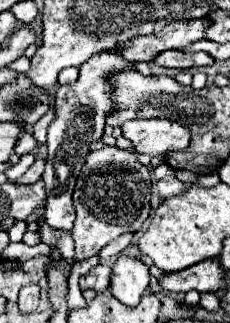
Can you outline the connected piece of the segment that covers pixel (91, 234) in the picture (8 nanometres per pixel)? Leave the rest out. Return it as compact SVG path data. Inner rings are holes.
M104 146L102 150L90 152L74 188L74 208L74 258L86 260L120 234L138 232L142 228L150 212L150 170L136 160L134 152L124 152L116 146Z

